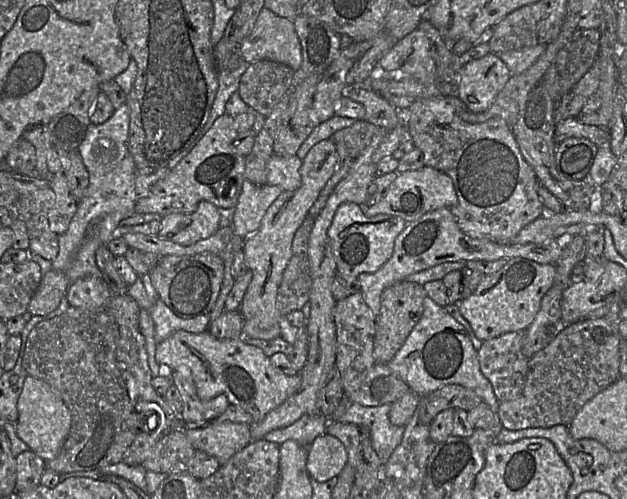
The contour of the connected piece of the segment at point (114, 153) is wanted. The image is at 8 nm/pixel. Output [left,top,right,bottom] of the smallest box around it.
[52,102,137,284]

